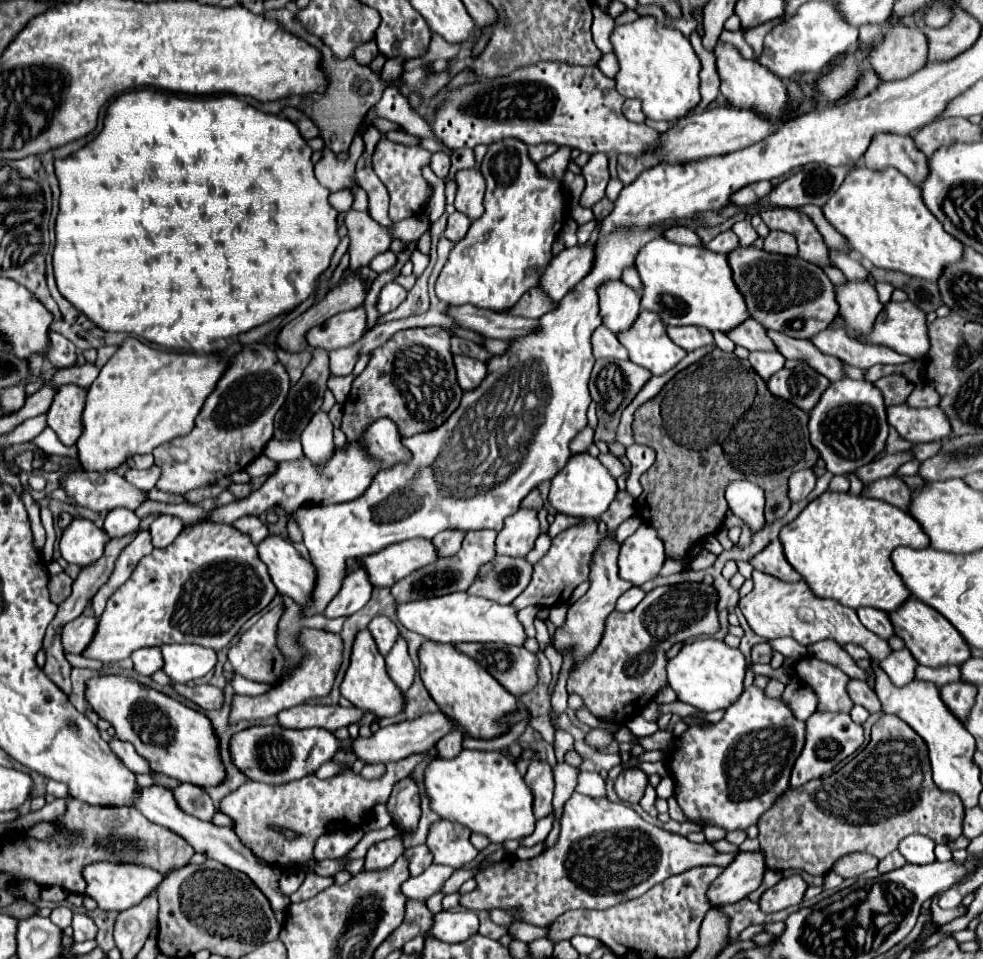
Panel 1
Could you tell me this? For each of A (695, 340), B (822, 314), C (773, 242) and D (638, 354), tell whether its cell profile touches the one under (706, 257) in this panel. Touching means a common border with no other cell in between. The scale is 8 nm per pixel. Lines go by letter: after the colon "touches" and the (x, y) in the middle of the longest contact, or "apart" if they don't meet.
A: touches (691, 326)
B: touches (738, 287)
C: apart
D: touches (656, 313)

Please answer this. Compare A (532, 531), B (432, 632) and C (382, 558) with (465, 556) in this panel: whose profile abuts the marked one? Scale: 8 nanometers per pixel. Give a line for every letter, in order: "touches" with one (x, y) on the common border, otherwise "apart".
A: touches (495, 543)
B: touches (431, 597)
C: touches (414, 571)

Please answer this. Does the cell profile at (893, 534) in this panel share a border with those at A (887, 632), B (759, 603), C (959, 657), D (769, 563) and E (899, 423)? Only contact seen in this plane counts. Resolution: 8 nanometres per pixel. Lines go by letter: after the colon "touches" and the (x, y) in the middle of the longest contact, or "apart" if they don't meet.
A: touches (873, 607)
B: touches (826, 598)
C: touches (900, 606)
D: touches (789, 561)
E: apart

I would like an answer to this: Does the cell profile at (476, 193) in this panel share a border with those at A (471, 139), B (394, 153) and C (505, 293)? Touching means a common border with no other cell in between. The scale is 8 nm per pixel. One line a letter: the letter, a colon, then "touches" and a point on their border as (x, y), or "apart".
A: apart
B: apart
C: touches (484, 193)

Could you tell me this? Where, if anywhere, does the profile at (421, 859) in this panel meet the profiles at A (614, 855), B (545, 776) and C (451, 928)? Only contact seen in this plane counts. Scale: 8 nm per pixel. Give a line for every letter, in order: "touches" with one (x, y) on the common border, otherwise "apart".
A: apart
B: apart
C: apart

